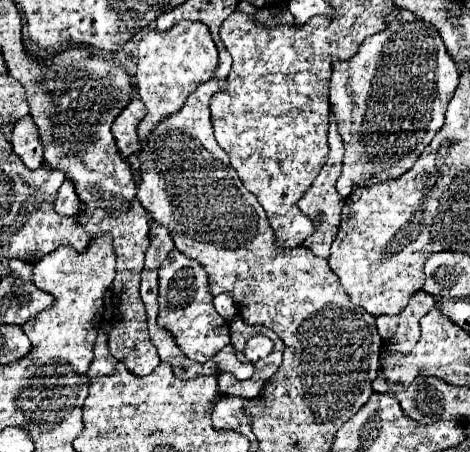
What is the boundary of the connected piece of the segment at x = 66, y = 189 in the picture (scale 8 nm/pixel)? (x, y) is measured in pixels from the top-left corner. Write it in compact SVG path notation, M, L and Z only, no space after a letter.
M65 180L55 198L55 212L59 216L75 216L77 210L79 210L79 198L75 196L73 184L69 180Z

